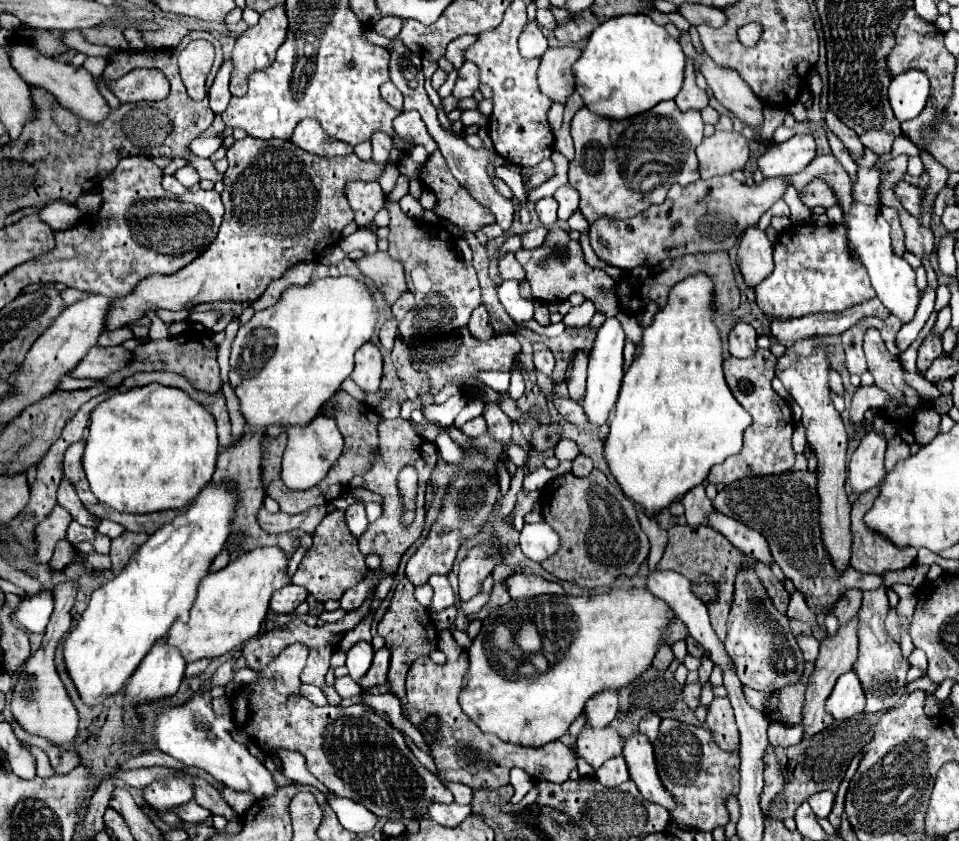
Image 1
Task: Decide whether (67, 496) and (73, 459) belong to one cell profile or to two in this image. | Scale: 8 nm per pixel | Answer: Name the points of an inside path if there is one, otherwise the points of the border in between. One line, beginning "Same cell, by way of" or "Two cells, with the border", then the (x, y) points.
Two cells, with the border (64, 477), (69, 478), (75, 484), (76, 490), (78, 491), (78, 496), (81, 500)

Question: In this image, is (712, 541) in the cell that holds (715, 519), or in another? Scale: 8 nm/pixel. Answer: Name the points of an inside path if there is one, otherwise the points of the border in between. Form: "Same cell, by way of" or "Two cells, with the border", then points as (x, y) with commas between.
Two cells, with the border (706, 524), (722, 534), (722, 536), (725, 536), (736, 548), (748, 553), (750, 556), (756, 557), (756, 560), (769, 565)

